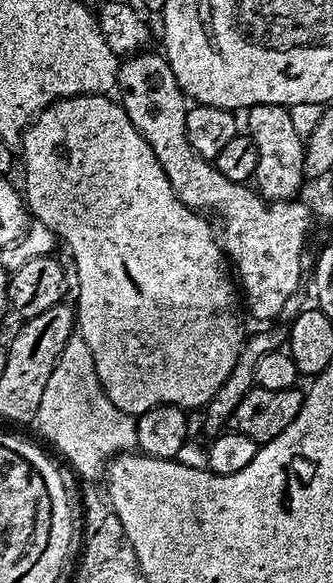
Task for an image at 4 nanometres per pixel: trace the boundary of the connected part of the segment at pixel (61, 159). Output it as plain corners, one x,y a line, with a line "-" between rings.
78,94
75,98
58,98
30,121
19,139
21,145
19,154
20,157
21,154
25,157
23,197
29,207
30,215
36,221
42,222
47,229
52,230
62,243
65,241
69,245
70,252
73,253
73,262
77,265
75,326
79,334
81,330
80,341
85,342
87,348
91,348
97,379
100,380
106,396
124,414
134,416
143,415
160,405
204,408
211,400
211,396
215,396
219,384
227,380
231,368
235,368
235,360
243,345
235,278
214,227
212,230
208,220
205,219
208,217
204,213
192,210
190,206
177,199
159,160
155,160
155,152
151,152
151,144
147,144
145,137
135,128
135,124
131,124
120,101
113,99
112,102
111,99
112,97
104,94

